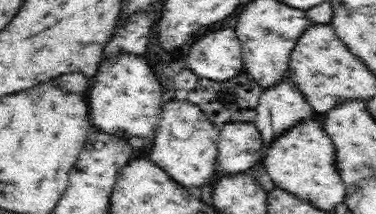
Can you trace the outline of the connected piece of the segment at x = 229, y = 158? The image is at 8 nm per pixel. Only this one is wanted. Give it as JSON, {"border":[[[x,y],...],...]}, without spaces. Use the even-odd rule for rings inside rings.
{"border":[[[254,122],[227,123],[220,127],[217,163],[225,176],[238,174],[258,159],[262,140]]]}

